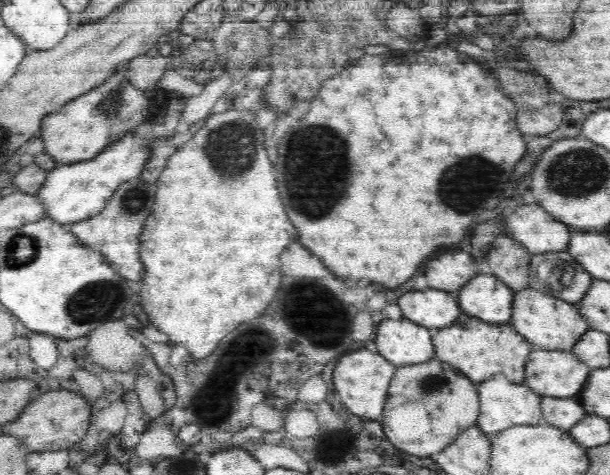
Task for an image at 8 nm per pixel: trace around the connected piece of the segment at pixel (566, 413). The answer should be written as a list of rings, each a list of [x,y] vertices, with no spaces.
[[[543,396],[541,412],[543,413],[543,422],[558,426],[562,430],[569,430],[587,415],[584,406],[577,397]]]

